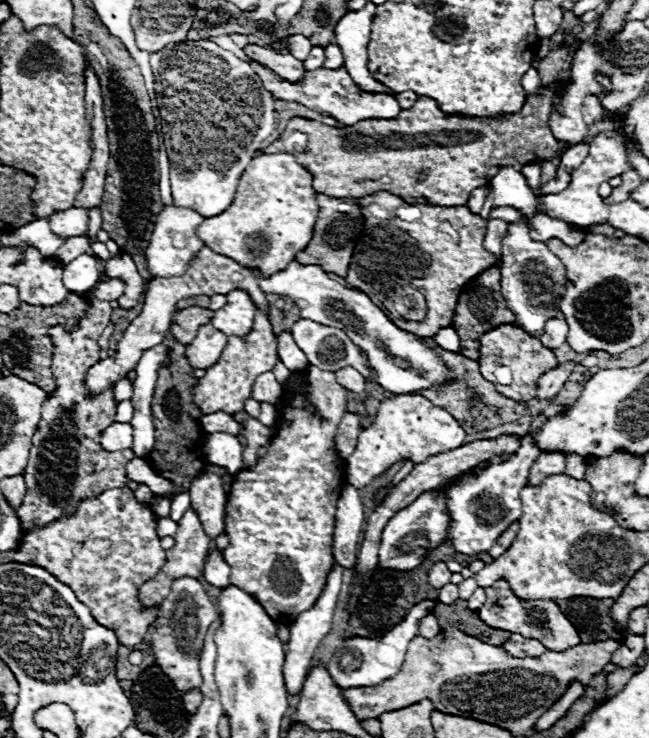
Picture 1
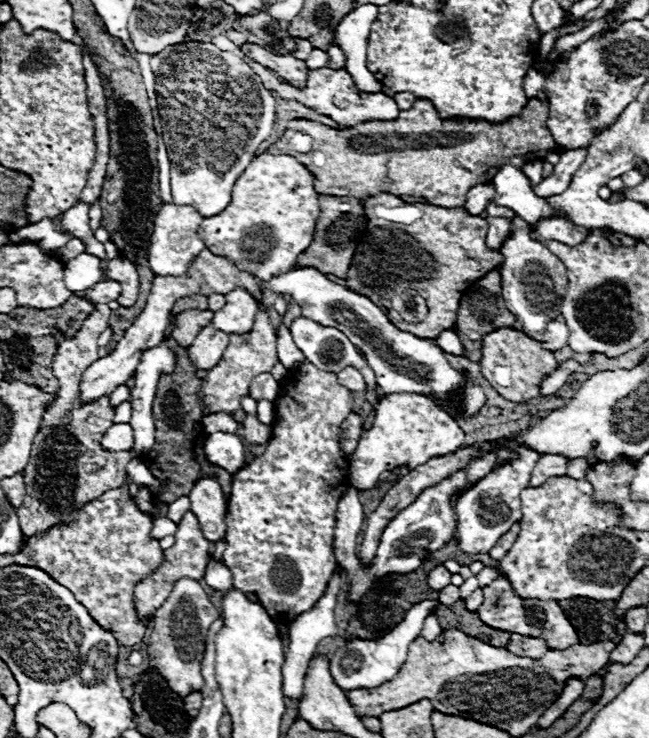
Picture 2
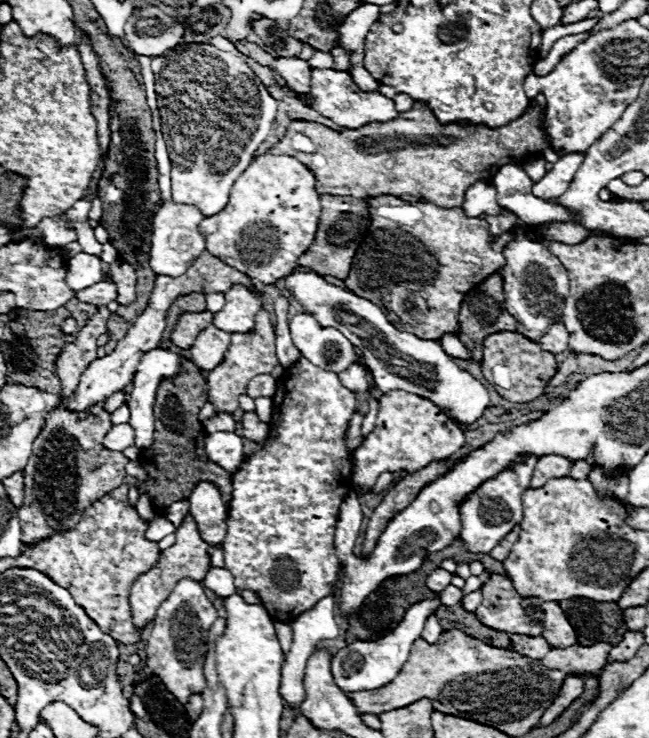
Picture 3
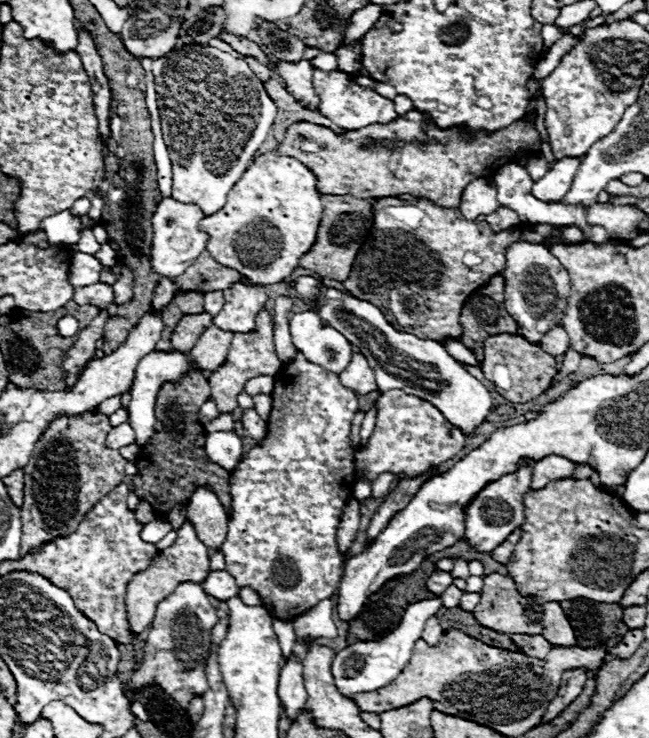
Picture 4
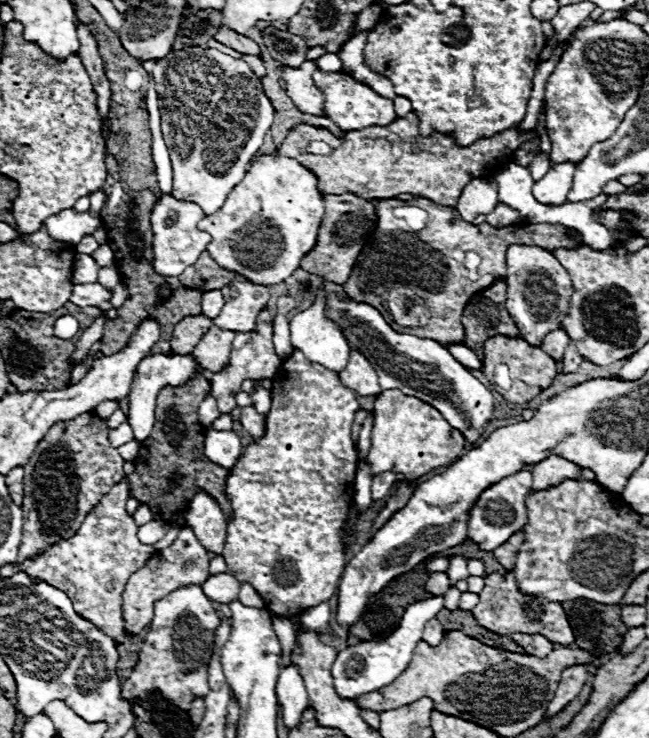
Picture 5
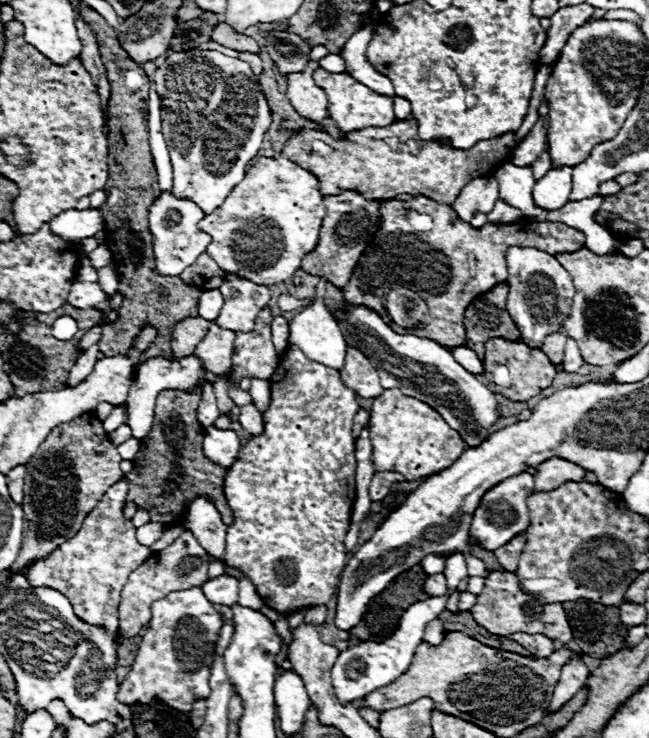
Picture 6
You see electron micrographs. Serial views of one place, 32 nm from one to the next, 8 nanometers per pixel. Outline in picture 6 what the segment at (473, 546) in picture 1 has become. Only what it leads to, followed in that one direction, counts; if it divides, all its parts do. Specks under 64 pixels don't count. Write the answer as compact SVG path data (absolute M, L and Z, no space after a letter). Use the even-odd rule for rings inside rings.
M522 472L518 476L510 476L506 480L502 480L500 484L496 484L494 488L490 488L478 508L474 510L474 518L472 518L472 526L470 526L470 536L484 548L484 550L494 550L500 548L502 544L506 544L512 536L522 534L528 524L530 524L530 516L528 516L528 506L526 506L526 498L534 492L534 478L530 472Z

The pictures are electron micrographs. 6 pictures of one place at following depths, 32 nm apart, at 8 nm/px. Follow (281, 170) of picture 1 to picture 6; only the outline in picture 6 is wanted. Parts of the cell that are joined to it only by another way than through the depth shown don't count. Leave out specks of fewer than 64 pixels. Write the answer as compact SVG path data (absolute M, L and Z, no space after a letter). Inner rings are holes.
M262 156L252 168L248 168L244 180L232 188L224 204L216 208L212 214L206 214L204 220L200 222L200 228L212 236L212 242L208 244L206 252L226 272L234 272L236 276L242 276L262 286L280 284L294 276L294 272L300 268L302 256L312 252L314 244L318 244L320 226L326 216L322 200L324 196L320 194L318 180L314 174L310 174L308 170L300 168L298 164L284 156L280 158Z

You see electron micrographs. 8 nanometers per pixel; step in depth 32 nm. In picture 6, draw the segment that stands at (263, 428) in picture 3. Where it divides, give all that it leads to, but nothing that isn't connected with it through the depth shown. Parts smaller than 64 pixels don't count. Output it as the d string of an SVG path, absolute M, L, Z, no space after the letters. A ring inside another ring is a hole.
M248 404L248 406L242 406L242 408L240 408L240 418L238 418L238 422L242 424L242 428L244 428L250 436L262 434L262 428L264 428L262 414L256 410L254 404Z

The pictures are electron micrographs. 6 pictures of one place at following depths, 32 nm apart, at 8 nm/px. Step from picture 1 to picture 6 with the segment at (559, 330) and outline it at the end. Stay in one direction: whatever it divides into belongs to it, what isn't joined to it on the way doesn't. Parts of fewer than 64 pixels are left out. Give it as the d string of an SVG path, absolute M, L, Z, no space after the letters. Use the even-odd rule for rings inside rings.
M554 332L554 334L546 336L540 350L546 352L546 356L550 356L550 360L554 360L554 364L558 366L558 364L562 364L564 348L566 348L566 336L562 332Z

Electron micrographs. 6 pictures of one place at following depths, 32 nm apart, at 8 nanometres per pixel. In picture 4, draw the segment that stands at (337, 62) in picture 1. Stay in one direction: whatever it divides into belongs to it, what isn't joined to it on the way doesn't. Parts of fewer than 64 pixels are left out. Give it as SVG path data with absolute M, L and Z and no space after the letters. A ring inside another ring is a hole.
M340 46L334 50L334 56L338 60L338 70L342 72L348 72L348 74L354 74L358 68L362 68L358 64L358 56L360 56L360 50L358 48L348 48L348 46Z

